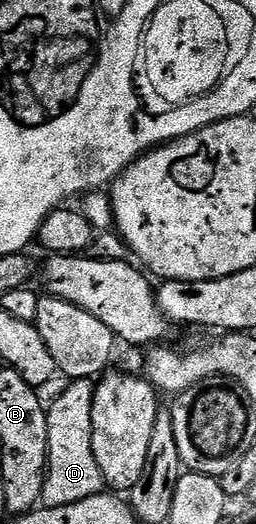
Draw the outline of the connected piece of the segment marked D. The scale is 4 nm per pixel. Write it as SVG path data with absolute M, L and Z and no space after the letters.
M72 379L68 388L47 408L49 446L47 477L43 483L42 503L48 508L69 506L104 491L101 466L93 458L93 398L95 384L90 379Z

